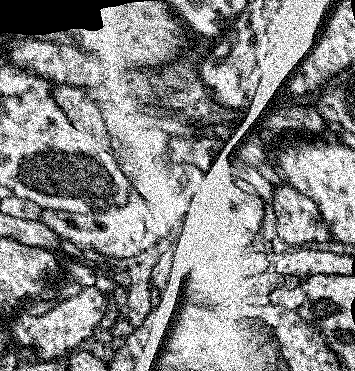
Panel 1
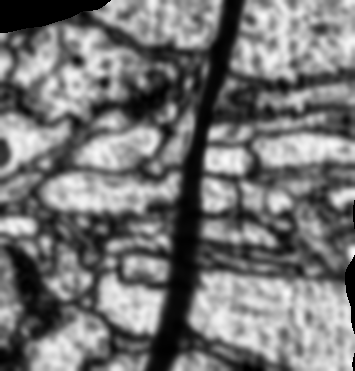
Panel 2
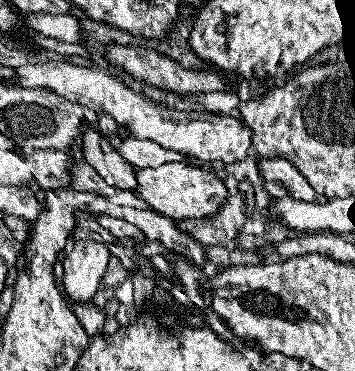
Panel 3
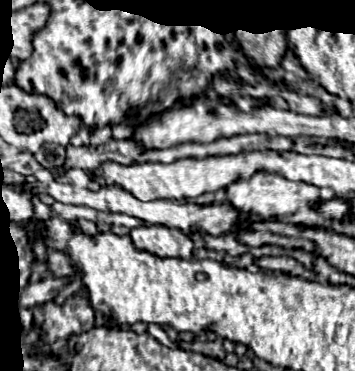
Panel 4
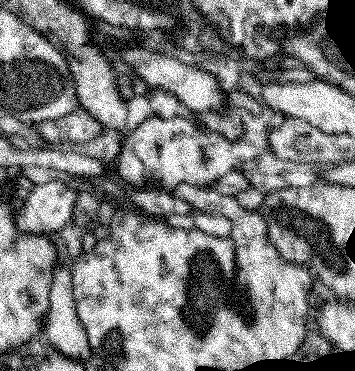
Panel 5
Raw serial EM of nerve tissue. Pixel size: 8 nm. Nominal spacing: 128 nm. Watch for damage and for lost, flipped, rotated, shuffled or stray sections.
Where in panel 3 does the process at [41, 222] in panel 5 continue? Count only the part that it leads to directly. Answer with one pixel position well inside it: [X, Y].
[87, 266]

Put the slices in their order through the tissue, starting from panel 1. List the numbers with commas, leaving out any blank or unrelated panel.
1, 5, 3, 2, 4

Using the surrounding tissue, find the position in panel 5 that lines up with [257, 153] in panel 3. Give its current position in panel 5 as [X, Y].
[274, 84]

